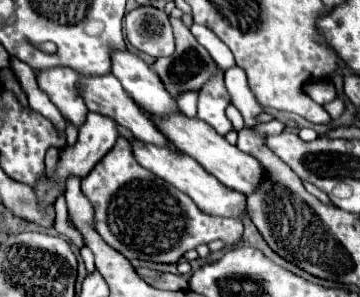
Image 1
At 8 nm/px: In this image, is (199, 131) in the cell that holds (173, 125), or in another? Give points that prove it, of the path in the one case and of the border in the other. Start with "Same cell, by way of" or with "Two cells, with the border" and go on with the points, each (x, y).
Same cell, by way of (187, 140)

